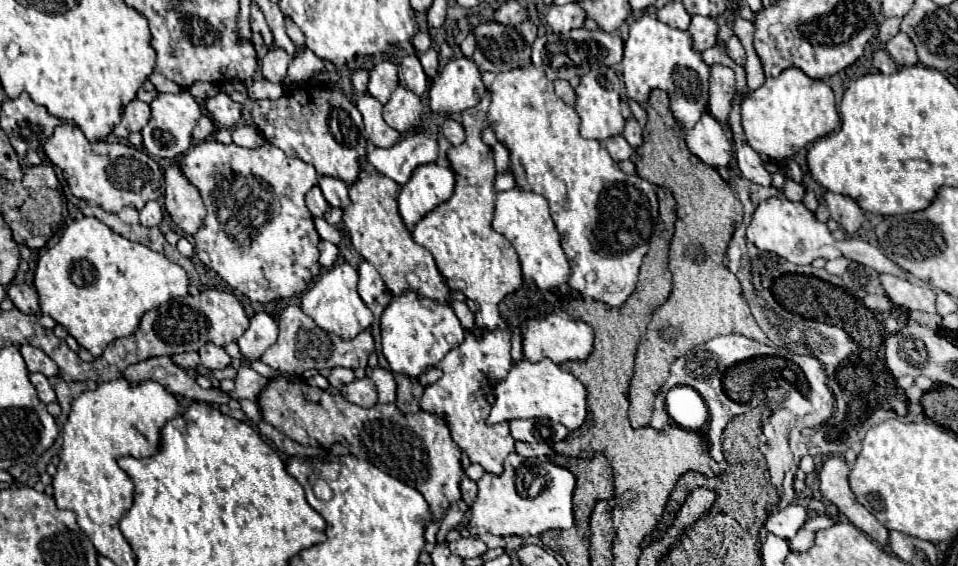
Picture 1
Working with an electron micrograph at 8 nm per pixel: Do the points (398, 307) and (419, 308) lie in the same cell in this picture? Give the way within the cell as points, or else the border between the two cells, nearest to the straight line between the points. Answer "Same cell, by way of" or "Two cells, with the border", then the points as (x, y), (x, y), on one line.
Same cell, by way of (409, 310)

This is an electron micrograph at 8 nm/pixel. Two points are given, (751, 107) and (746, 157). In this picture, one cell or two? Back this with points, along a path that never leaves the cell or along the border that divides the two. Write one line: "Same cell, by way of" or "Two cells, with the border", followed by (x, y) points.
Two cells, with the border (741, 101), (740, 112), (747, 143), (766, 160)

